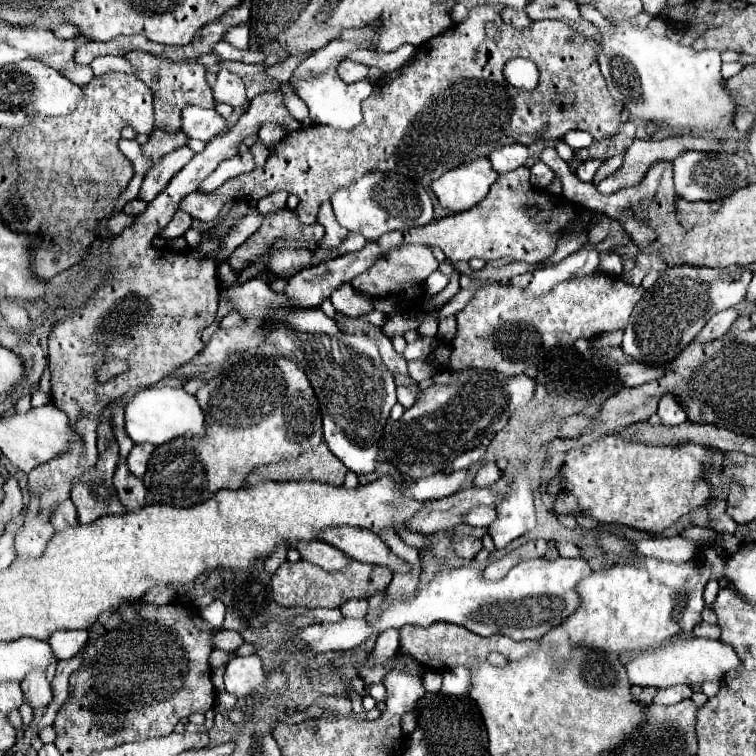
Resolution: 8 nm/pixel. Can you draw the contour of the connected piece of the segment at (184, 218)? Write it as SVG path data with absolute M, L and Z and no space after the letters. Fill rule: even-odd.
M178 210L176 214L174 214L174 218L168 222L168 226L160 232L160 236L164 236L164 238L178 238L178 236L184 236L184 232L188 230L192 226L192 216L188 214L188 212L182 212L182 210Z

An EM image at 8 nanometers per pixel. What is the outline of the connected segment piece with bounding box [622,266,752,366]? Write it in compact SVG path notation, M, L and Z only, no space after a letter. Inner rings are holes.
M740 266L668 268L666 274L662 274L658 282L650 290L646 290L642 300L636 304L630 322L624 330L622 350L644 364L660 366L674 360L716 312L732 308L744 300L750 280L752 272Z

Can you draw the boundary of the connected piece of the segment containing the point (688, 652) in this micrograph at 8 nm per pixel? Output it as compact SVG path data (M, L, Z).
M684 638L676 640L674 644L662 646L652 652L642 652L634 656L626 664L626 672L630 678L630 684L638 686L656 686L656 688L668 688L676 684L686 684L686 686L696 686L706 680L722 680L726 672L738 670L742 666L740 658L736 652L722 644L720 640L710 640L710 638Z

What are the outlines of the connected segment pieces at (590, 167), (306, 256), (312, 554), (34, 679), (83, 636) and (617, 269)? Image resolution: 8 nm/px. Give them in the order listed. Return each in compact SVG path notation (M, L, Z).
M590 158L590 160L582 162L582 164L576 168L576 174L578 174L580 180L584 180L584 182L592 182L592 178L594 178L594 174L596 174L596 170L598 170L600 166L602 166L602 160L598 160L598 158Z
M298 248L298 250L276 250L272 252L270 260L268 260L268 272L272 272L278 278L290 278L294 276L300 268L304 266L312 266L312 252Z
M322 540L298 544L296 550L300 552L302 560L308 560L308 562L324 568L324 570L330 570L330 572L338 572L352 562L352 558L346 556L342 550L338 550L336 546L330 546Z
M32 672L26 676L22 682L22 692L24 692L24 702L36 710L36 708L46 708L52 700L52 688L46 680L44 672Z
M62 630L62 632L54 632L54 636L50 636L48 644L52 646L56 658L68 660L78 654L78 650L86 644L86 640L88 640L86 630L66 630L66 632Z
M616 253L606 254L600 257L598 274L608 274L608 276L620 276L623 271L621 257Z

